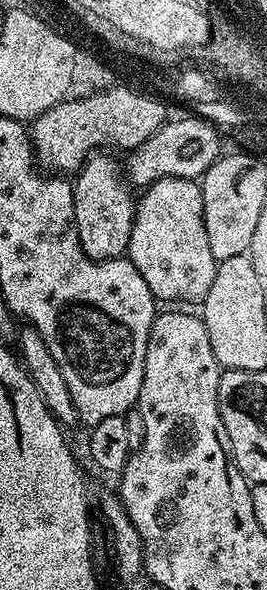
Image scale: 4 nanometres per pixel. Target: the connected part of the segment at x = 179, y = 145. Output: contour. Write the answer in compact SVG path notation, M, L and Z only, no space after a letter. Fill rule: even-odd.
M188 114L180 120L168 119L141 146L130 149L126 153L125 172L130 183L150 186L157 180L169 178L185 178L198 181L213 166L213 162L221 155L219 149L220 129L206 119L195 114Z

